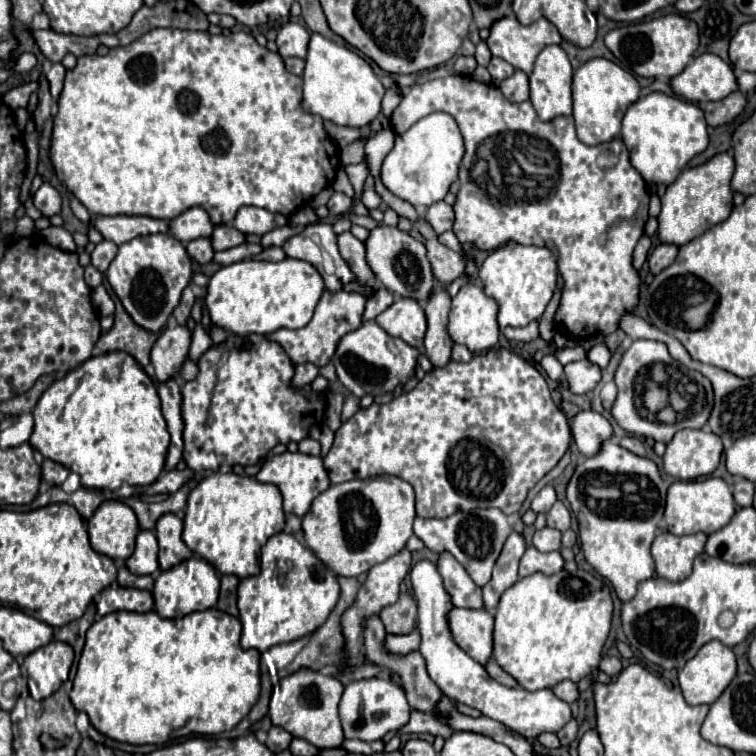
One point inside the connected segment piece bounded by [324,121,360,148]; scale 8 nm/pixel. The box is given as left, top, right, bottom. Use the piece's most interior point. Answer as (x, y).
(342, 136)

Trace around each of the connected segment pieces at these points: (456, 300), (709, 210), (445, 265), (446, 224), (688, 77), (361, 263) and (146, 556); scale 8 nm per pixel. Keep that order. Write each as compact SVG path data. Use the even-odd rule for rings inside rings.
M466 284L460 288L460 292L452 298L452 310L450 310L450 322L448 322L448 334L452 342L466 346L470 352L482 352L492 348L498 342L500 330L498 330L498 302L488 298L480 284Z
M726 152L716 154L702 166L684 170L674 184L666 188L666 194L661 197L661 211L658 216L658 238L662 244L684 246L690 240L702 236L712 226L724 222L732 208L732 188L730 180L734 174L734 158Z
M414 220L412 224L420 232L420 236L424 238L426 256L432 264L434 278L448 286L454 278L460 276L460 272L464 272L464 258L456 256L456 252L452 252L450 248L440 244L438 234L424 220Z
M436 202L428 208L426 212L426 218L424 218L438 234L446 232L446 230L452 230L452 224L454 224L454 210L452 206L448 206L446 202Z
M706 52L672 78L672 88L678 96L690 102L710 102L736 92L738 84L732 66L720 56Z
M342 232L338 234L338 248L344 260L350 264L352 272L356 272L358 282L374 286L376 278L372 276L372 270L364 260L364 242L360 242L352 232Z
M142 530L136 538L136 548L134 554L126 560L126 566L130 568L132 574L144 576L144 574L158 574L158 540L156 534L150 530Z

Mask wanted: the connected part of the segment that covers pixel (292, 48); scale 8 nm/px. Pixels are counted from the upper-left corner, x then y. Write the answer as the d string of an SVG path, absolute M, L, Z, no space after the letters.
M288 22L280 28L278 36L276 36L276 44L278 44L278 54L282 58L288 56L296 56L296 58L306 58L306 50L308 50L308 40L310 40L310 32L308 28L304 28L298 22Z

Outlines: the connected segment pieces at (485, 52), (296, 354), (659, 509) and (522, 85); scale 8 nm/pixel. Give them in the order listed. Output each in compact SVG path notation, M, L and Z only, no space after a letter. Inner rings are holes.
M480 42L480 44L476 46L474 58L476 58L476 62L478 62L480 66L488 66L488 62L490 62L490 58L492 58L492 52L490 52L490 48L488 48L486 42Z
M324 292L318 306L316 306L316 310L314 310L312 320L304 328L298 328L298 330L280 328L274 334L270 334L268 338L278 342L286 350L286 354L290 356L290 360L294 364L312 362L316 366L324 366L324 364L330 362L332 352L336 352L336 340L340 340L340 336L344 336L344 332L350 332L352 328L358 328L362 324L364 304L366 304L366 298L362 294Z
M610 440L604 442L600 454L582 460L576 466L576 472L566 488L570 508L578 520L580 546L582 546L582 552L586 556L586 562L600 576L610 580L610 584L614 586L614 590L622 602L632 600L632 596L636 594L638 582L654 576L654 558L650 554L650 546L656 538L656 530L658 530L662 516L664 516L666 490L668 490L668 484L662 480L658 466L652 460L640 458L640 456L628 452L626 448L620 448L618 444L614 444Z
M516 70L510 78L502 80L498 84L498 88L512 102L524 102L524 100L528 100L528 76L522 70Z

